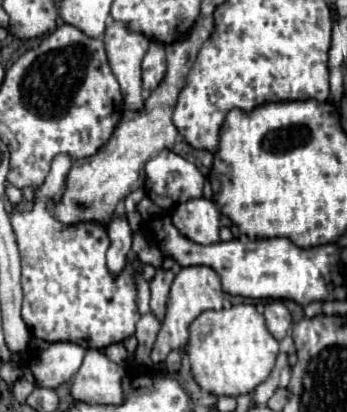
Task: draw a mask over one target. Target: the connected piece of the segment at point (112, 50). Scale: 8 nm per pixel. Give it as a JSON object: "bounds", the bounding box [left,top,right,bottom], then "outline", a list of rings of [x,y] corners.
{"bounds":[105,21,149,109],"outline":[[[113,21],[107,25],[105,31],[105,49],[109,57],[111,71],[115,73],[123,99],[125,109],[141,109],[141,59],[149,49],[149,39],[137,31],[129,31],[123,21]]]}

